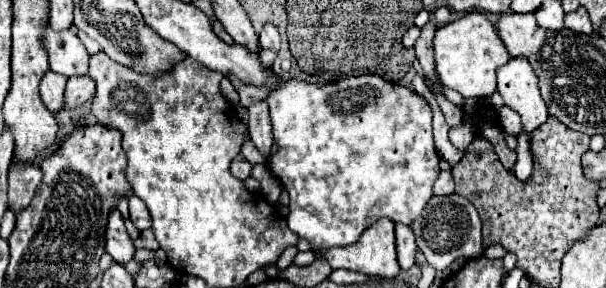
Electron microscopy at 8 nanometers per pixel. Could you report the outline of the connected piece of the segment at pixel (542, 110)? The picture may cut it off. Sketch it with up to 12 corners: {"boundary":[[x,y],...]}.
{"boundary":[[525,58],[497,68],[497,92],[533,134],[549,118]]}

